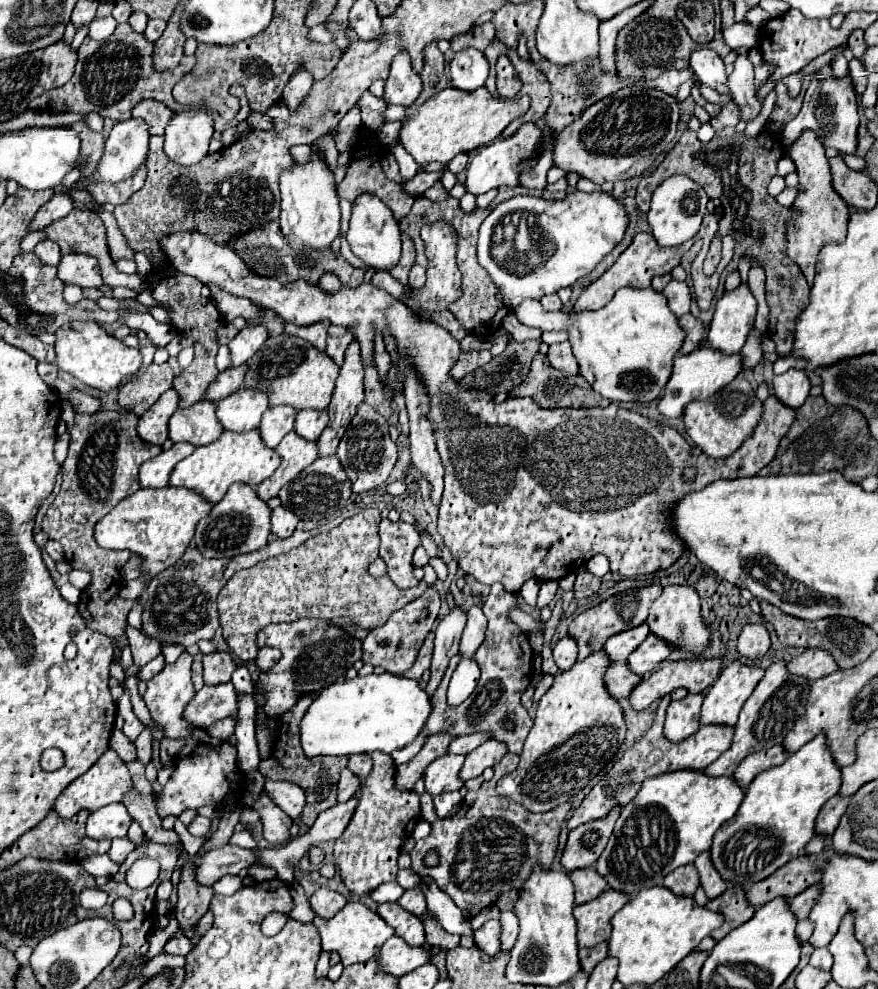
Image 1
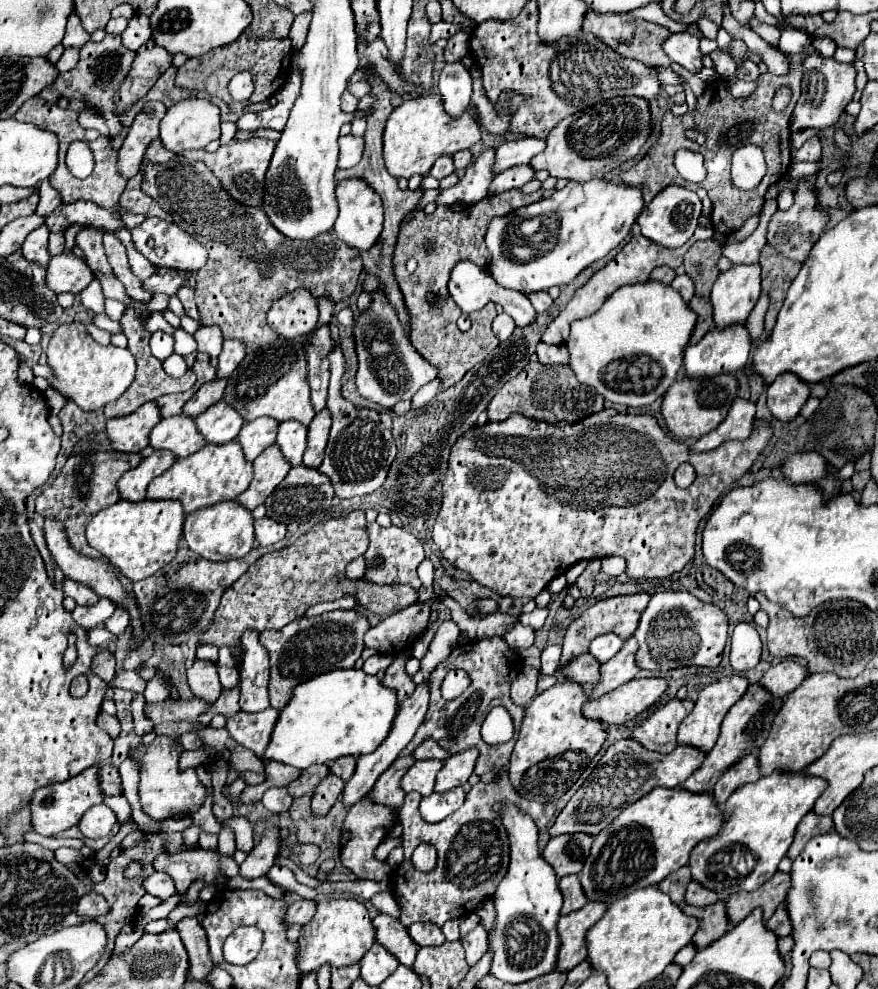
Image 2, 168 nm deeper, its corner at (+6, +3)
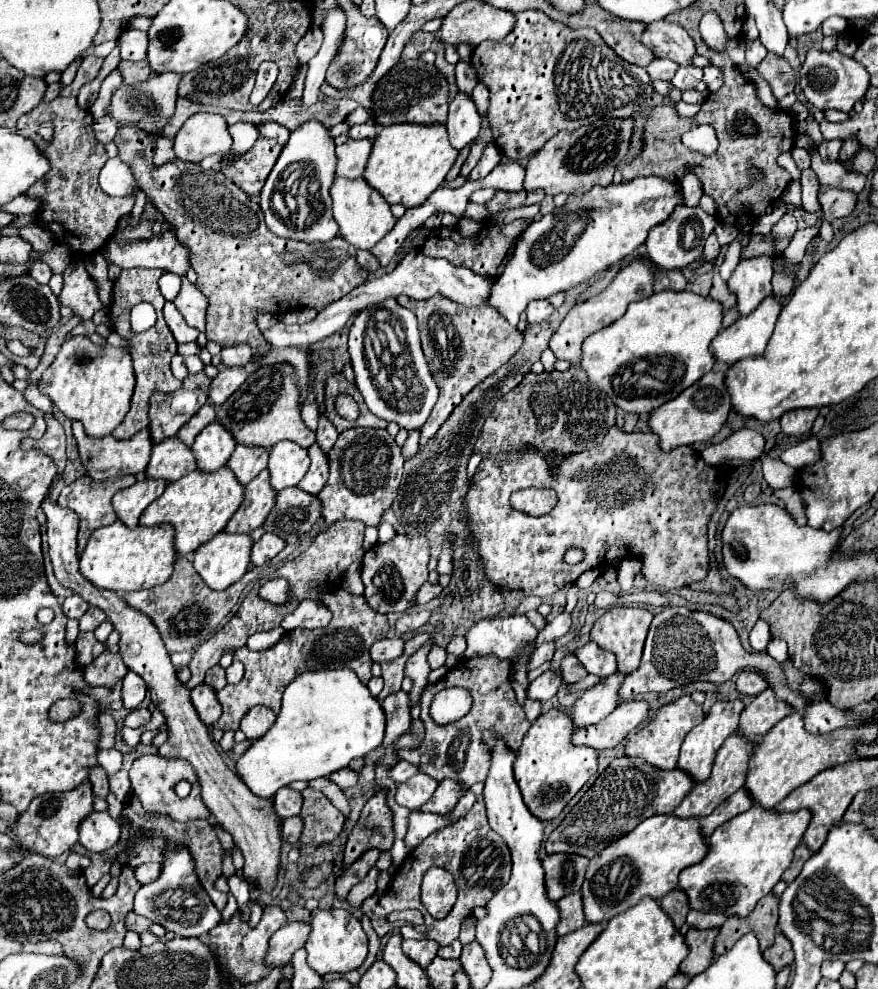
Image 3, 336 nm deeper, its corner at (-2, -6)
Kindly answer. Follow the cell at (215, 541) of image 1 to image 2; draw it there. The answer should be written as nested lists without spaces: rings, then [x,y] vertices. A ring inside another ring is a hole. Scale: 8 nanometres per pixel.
[[[236,499],[232,501],[218,501],[216,505],[196,509],[184,521],[184,539],[188,547],[204,559],[210,561],[226,561],[244,557],[254,547],[254,517],[252,511],[240,505]]]

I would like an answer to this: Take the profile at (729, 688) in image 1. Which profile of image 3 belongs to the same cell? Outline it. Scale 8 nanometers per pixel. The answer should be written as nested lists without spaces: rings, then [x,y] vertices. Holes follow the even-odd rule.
[[[740,700],[716,702],[716,704],[712,706],[710,714],[706,716],[706,720],[704,720],[702,724],[694,726],[694,728],[686,734],[676,768],[688,772],[688,776],[694,780],[694,784],[698,784],[698,782],[702,782],[702,780],[706,780],[706,778],[710,776],[710,770],[712,770],[714,756],[716,756],[718,748],[724,744],[724,740],[726,740],[730,734],[734,734],[734,732],[738,730],[738,718],[740,718],[742,708],[744,708],[744,704],[742,704]]]

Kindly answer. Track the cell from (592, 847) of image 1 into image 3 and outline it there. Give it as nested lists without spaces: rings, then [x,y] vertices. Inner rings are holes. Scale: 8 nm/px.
[[[552,854],[542,858],[544,886],[550,902],[558,902],[562,896],[578,892],[584,882],[584,870],[588,858],[576,854]]]

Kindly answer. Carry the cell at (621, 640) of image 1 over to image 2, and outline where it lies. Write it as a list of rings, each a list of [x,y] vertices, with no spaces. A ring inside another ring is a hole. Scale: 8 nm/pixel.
[[[606,633],[606,635],[596,637],[590,643],[590,653],[600,663],[604,663],[604,661],[610,661],[622,647],[624,647],[624,639],[622,637],[616,637],[616,633]]]

